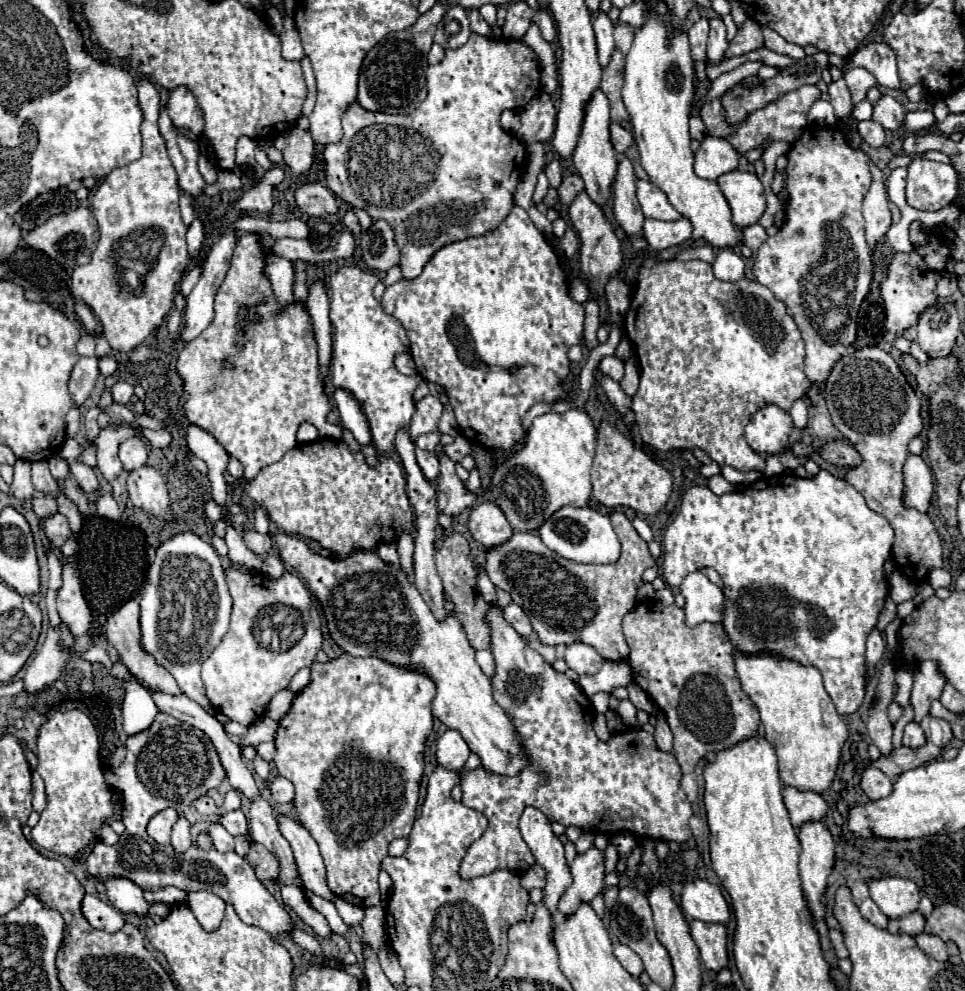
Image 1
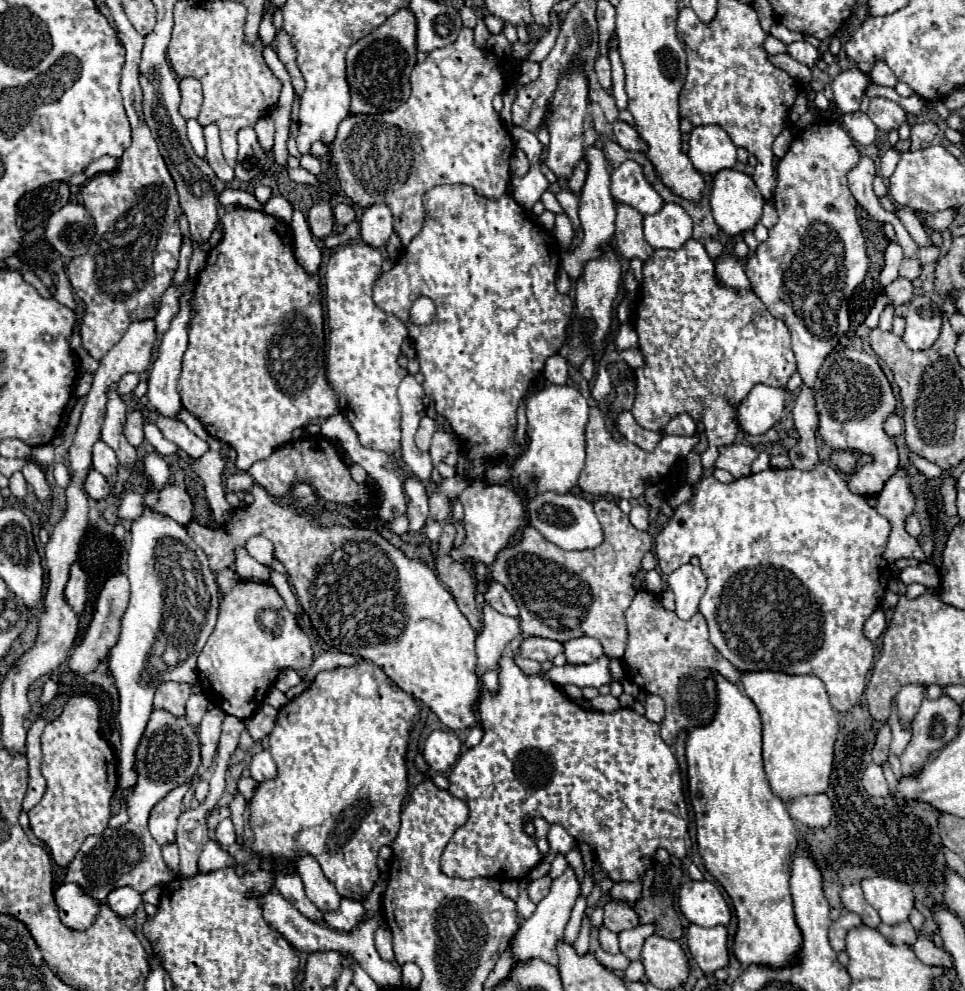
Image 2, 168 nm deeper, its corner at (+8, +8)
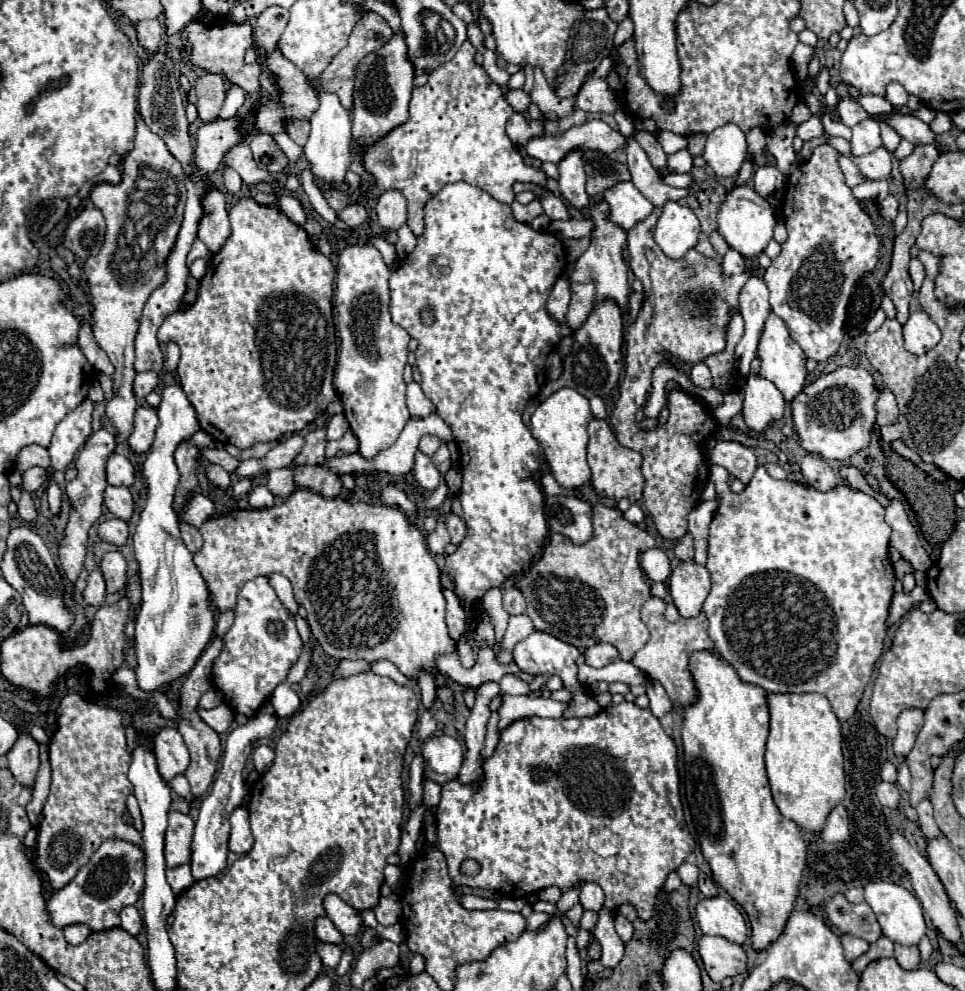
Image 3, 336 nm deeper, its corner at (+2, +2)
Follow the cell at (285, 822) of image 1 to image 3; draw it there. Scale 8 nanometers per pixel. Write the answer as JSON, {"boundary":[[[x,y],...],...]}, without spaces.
{"boundary":[[[328,894],[324,898],[324,910],[326,910],[326,916],[334,922],[334,926],[342,934],[352,934],[354,936],[362,930],[360,912],[356,908],[352,908],[350,904],[346,904],[340,896]]]}

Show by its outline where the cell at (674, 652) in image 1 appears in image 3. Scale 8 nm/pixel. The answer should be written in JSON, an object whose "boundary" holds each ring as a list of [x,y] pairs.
{"boundary":[[[652,596],[642,606],[640,614],[642,614],[642,622],[650,630],[650,640],[646,642],[644,648],[640,648],[634,654],[632,664],[636,668],[640,668],[644,672],[644,676],[648,676],[650,680],[660,682],[664,686],[668,698],[672,700],[672,704],[682,712],[698,700],[698,688],[696,688],[696,682],[690,674],[690,670],[688,670],[688,660],[694,652],[700,652],[700,650],[714,652],[714,644],[710,642],[710,636],[708,636],[708,622],[706,622],[704,612],[700,612],[698,616],[688,618],[688,620],[680,618],[678,622],[668,622],[664,618],[664,608],[666,608],[664,600],[656,598],[656,596]]]}

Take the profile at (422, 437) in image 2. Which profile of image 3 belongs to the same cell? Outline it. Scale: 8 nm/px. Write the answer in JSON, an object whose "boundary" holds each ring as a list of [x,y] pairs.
{"boundary":[[[422,436],[422,438],[420,438],[420,446],[418,446],[418,450],[424,452],[426,456],[432,456],[432,454],[438,450],[440,444],[442,444],[442,440],[436,438],[436,436]]]}

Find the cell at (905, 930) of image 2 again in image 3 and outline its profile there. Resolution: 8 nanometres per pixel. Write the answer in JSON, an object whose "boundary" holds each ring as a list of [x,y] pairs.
{"boundary":[[[894,942],[894,958],[906,970],[912,970],[912,968],[920,966],[920,950],[918,950],[918,946],[902,946],[902,944]]]}

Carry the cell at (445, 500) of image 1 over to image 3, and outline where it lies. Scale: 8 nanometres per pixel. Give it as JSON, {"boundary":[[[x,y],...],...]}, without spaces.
{"boundary":[[[440,520],[438,526],[434,528],[434,532],[428,534],[428,548],[432,554],[444,554],[444,546],[450,542],[450,534],[446,530],[446,522]]]}

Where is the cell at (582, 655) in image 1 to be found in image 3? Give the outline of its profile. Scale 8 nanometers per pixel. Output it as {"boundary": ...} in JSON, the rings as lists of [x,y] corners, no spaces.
{"boundary":[[[602,642],[586,648],[584,658],[586,658],[586,664],[592,668],[604,668],[606,664],[610,664],[614,660],[620,660],[618,650],[612,644],[602,644]]]}

